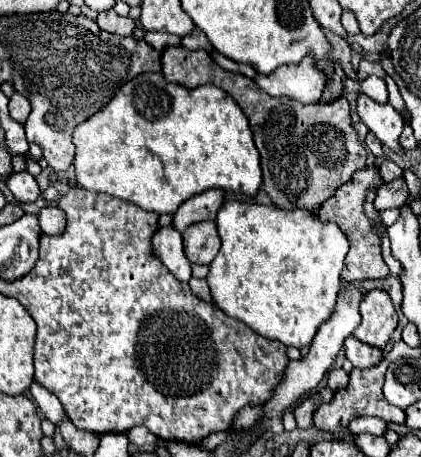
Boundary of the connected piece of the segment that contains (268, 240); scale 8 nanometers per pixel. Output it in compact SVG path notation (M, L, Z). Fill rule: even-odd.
M226 201L218 211L218 233L222 239L220 253L210 263L206 277L214 303L230 317L244 321L258 335L282 341L284 345L306 347L316 335L316 329L336 305L340 291L340 273L348 253L348 239L332 221L322 221L318 213L308 209L278 209L256 203Z

